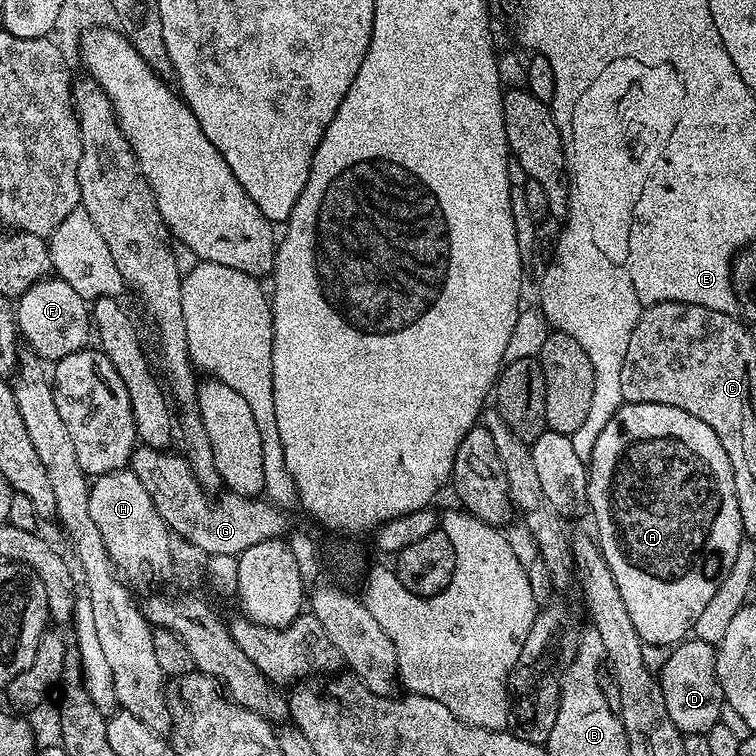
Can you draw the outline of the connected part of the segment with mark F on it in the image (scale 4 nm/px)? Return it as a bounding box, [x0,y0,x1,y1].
[14,280,94,362]

